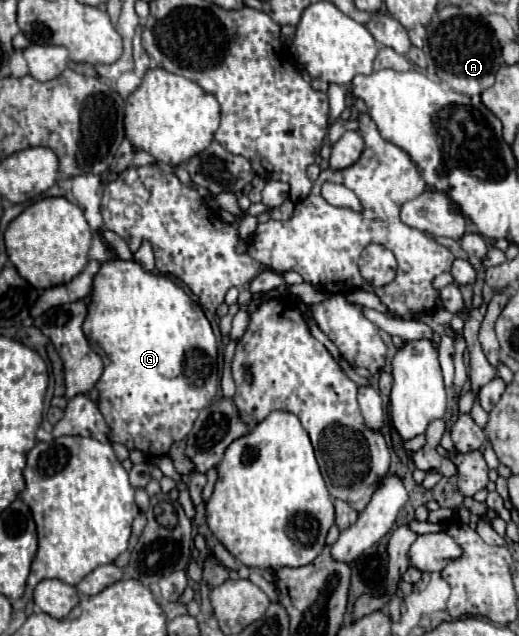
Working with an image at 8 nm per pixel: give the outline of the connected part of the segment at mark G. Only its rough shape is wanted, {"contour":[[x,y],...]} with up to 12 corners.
{"contour":[[101,263],[83,333],[111,441],[167,455],[219,389],[199,303]]}

